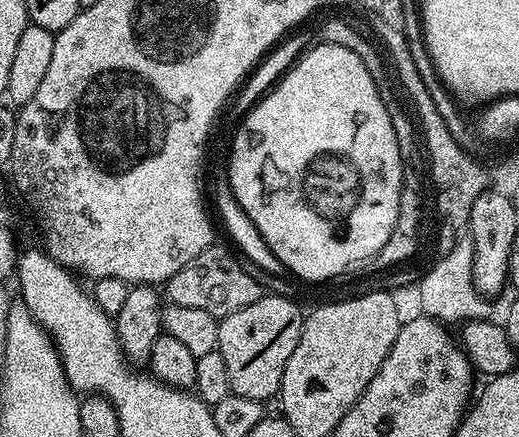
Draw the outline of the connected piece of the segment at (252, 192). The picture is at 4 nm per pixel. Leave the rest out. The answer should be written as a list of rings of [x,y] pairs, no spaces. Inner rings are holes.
[[[317,42],[317,45],[246,114],[241,129],[233,136],[227,179],[239,206],[246,211],[247,217],[251,218],[251,222],[266,240],[275,257],[279,258],[293,276],[295,274],[301,280],[329,280],[332,276],[347,271],[352,264],[372,258],[381,249],[383,242],[391,238],[391,230],[401,209],[403,173],[400,148],[396,142],[387,106],[384,105],[377,84],[360,57],[341,45]]]

